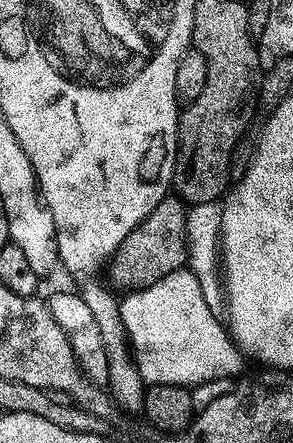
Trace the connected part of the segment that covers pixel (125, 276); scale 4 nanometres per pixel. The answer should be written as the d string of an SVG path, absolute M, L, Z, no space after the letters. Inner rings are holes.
M168 194L146 215L138 225L120 242L114 251L114 259L109 261L109 283L115 289L133 290L143 288L176 270L186 268L186 214L188 208L177 195Z

